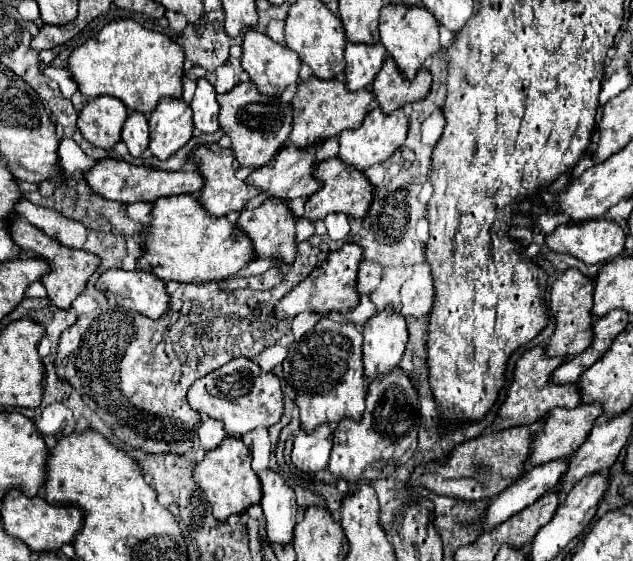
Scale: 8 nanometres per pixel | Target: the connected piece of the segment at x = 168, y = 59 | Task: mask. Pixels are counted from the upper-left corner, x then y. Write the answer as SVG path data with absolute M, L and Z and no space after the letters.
M117 20L103 26L83 46L75 48L67 60L67 70L85 100L99 96L119 98L131 112L149 116L163 96L181 96L183 50L171 38L147 30L135 20Z

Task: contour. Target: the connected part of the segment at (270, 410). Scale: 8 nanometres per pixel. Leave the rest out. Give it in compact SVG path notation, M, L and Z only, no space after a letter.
M235 358L223 368L209 372L209 376L201 376L199 380L195 380L187 392L187 400L199 414L221 420L225 424L227 436L243 436L259 426L271 428L283 414L279 378L271 372L263 372L249 358Z

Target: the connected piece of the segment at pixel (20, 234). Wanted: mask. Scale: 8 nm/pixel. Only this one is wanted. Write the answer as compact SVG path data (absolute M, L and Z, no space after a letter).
M15 214L9 222L9 234L13 238L13 242L27 254L27 256L35 256L35 258L43 258L49 262L51 270L41 278L45 290L47 290L47 296L49 300L57 306L57 308L69 308L73 298L77 294L83 292L89 276L97 270L99 266L99 258L91 252L85 252L85 250L73 250L73 248L67 248L63 244L59 244L57 240L49 238L47 234L43 234L39 228L35 228L33 224L29 224L23 216Z

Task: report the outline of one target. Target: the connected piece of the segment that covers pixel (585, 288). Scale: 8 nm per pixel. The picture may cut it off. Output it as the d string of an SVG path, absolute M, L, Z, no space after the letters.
M569 268L563 272L559 280L555 280L552 285L550 297L550 309L557 324L553 336L545 342L545 354L547 356L561 356L561 358L571 358L581 354L587 346L591 346L591 304L593 304L593 284L591 278L585 278L577 268Z

